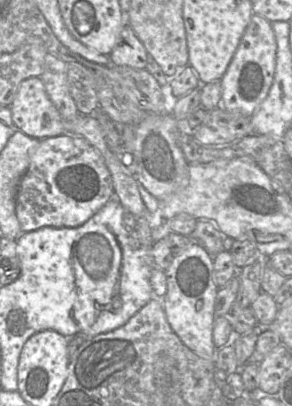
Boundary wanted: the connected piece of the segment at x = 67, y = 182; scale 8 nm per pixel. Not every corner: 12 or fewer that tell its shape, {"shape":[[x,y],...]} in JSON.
{"shape":[[84,137],[40,140],[16,193],[22,232],[78,227],[115,197]]}

